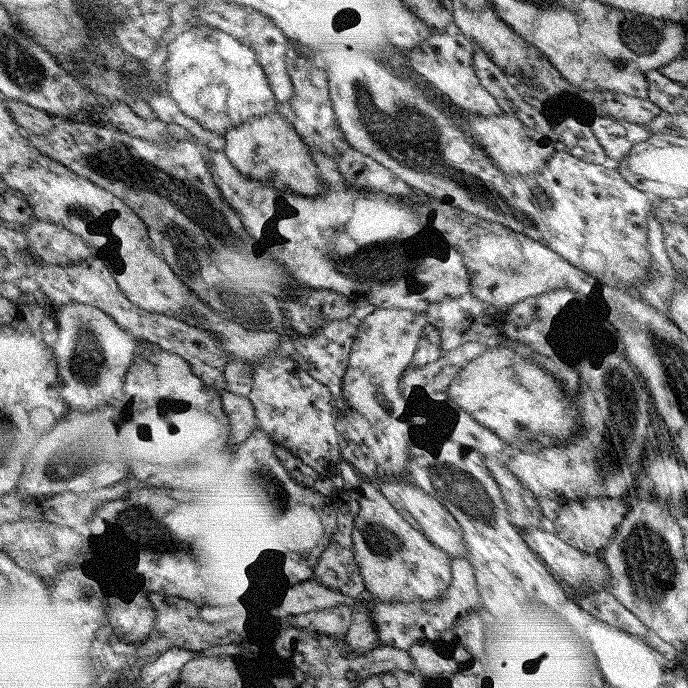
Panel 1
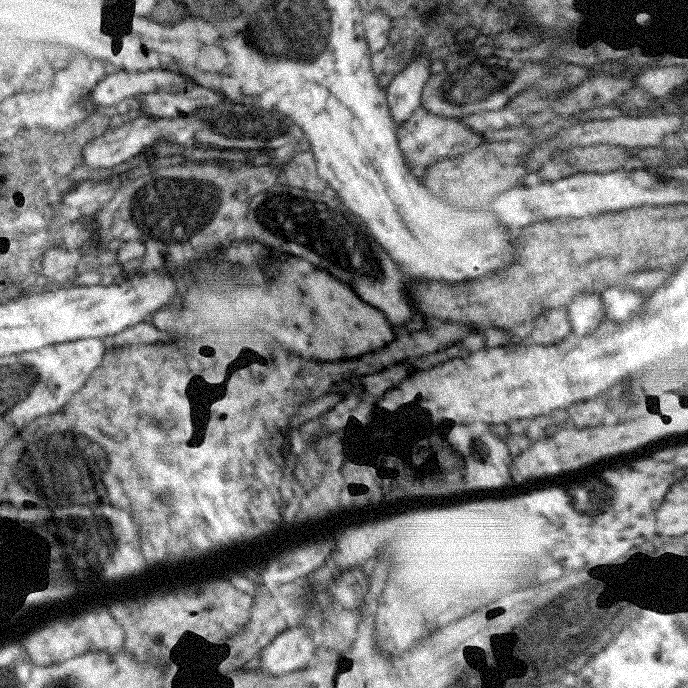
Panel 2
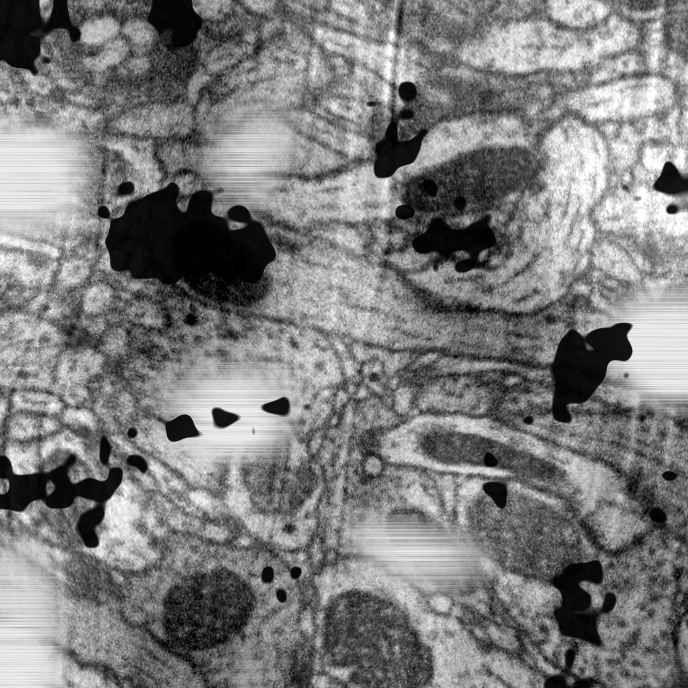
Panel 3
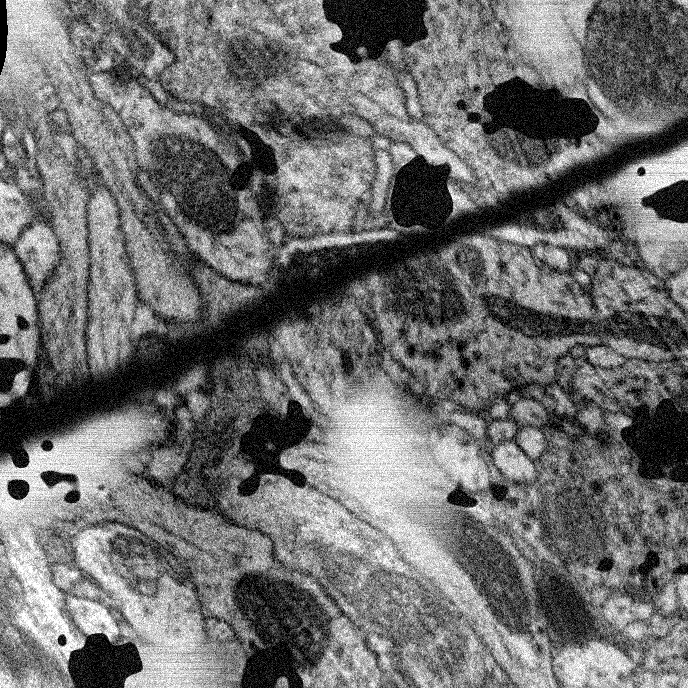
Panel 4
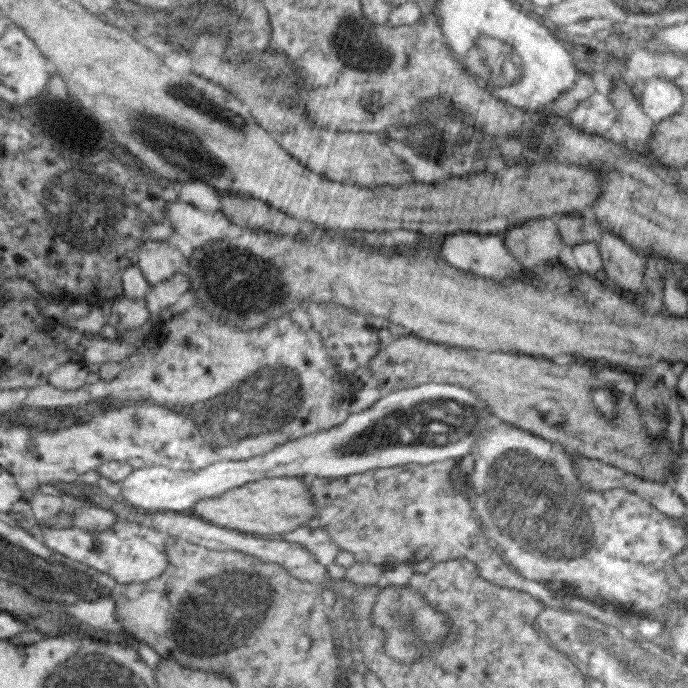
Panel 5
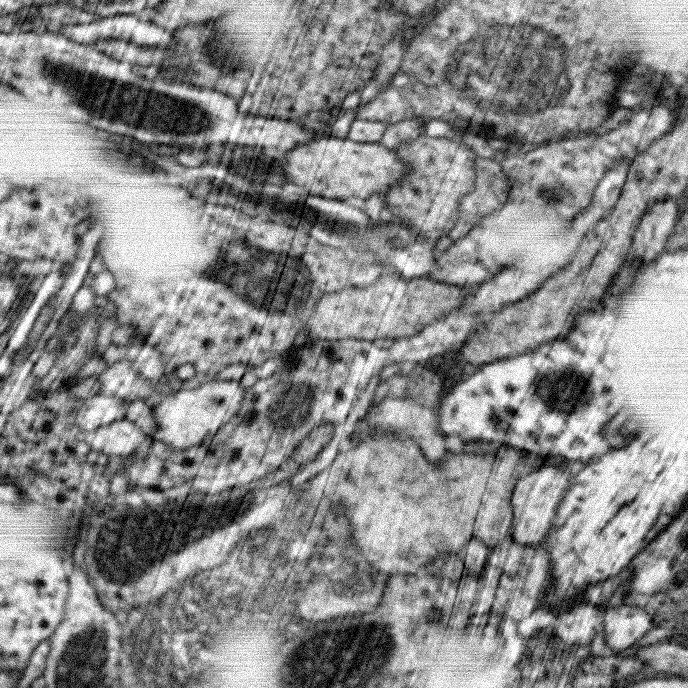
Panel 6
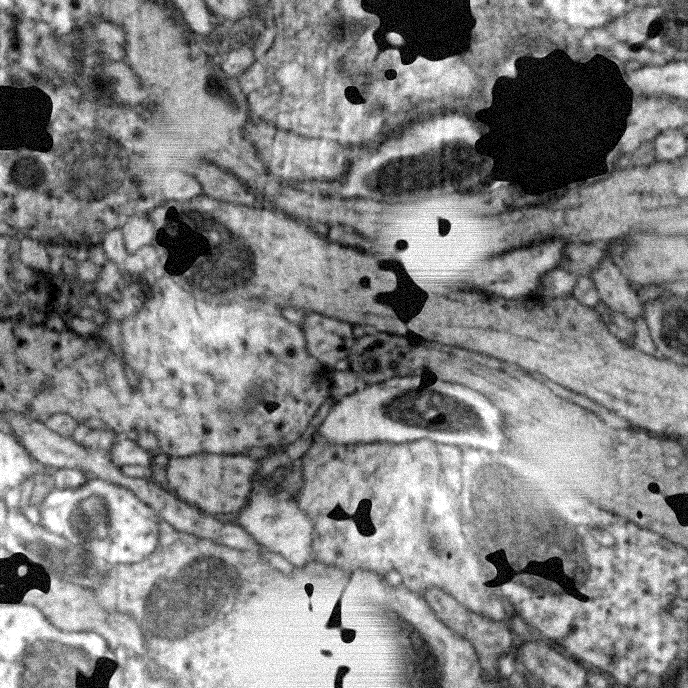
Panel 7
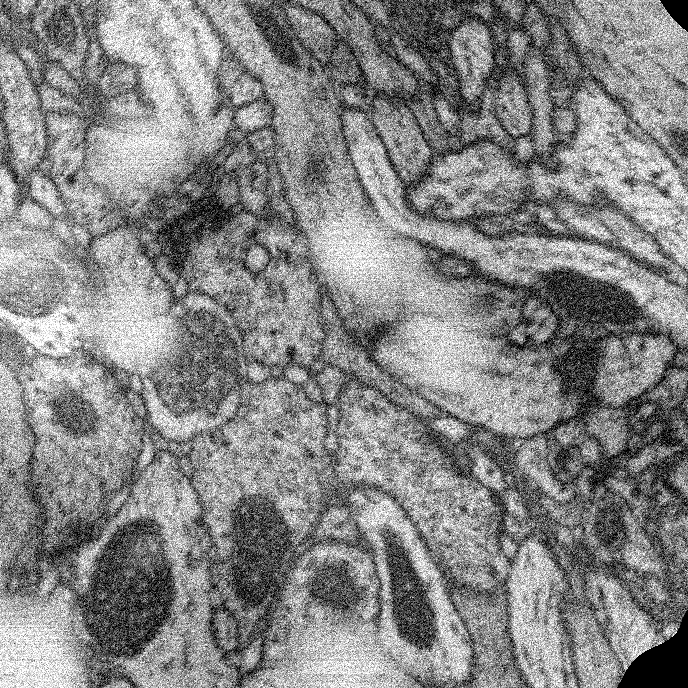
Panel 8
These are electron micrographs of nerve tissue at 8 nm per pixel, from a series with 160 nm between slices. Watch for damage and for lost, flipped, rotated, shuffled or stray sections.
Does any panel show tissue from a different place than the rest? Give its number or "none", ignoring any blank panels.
1

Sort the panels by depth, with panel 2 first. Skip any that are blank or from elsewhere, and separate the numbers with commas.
2, 8, 3, 7, 5, 4, 6

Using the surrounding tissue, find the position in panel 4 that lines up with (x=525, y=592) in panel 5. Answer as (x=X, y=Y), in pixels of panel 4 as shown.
(x=194, y=89)

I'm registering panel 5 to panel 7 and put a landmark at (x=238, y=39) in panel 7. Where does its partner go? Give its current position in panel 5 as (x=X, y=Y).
(x=215, y=52)

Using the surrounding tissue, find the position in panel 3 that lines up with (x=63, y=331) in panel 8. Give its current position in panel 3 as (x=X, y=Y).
(x=137, y=527)

